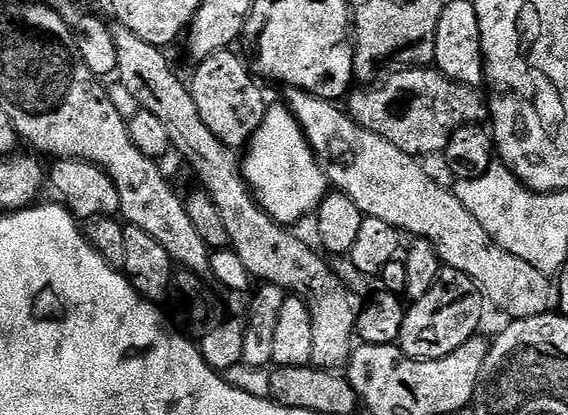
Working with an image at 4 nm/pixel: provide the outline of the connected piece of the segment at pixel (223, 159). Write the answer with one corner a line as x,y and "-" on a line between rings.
111,24
110,34
116,45
117,80
128,87
139,109
152,111
152,115
160,118
171,150
190,164
191,171
198,176
197,184
216,203
216,211
220,211
220,220
228,231
230,248
240,255
251,278
276,284
287,294
295,293
306,300
305,312
310,319
309,360
319,369
334,371
345,366
356,344
360,312
360,301
354,298
353,291
334,274
318,249
304,246
289,228
279,225
259,207
242,176
239,154
208,131
204,119
200,119
200,111
196,111
196,99
192,99
189,84
174,74
169,59
162,54
165,52
157,45
144,43
140,35
132,35
126,25

